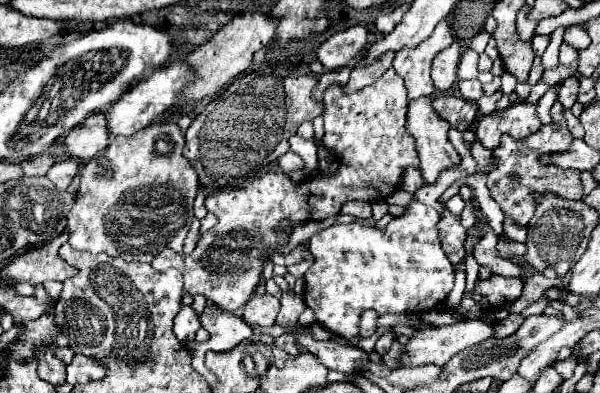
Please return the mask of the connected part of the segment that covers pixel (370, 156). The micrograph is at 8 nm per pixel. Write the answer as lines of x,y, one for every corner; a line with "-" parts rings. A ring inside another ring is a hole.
389,69
383,77
377,79
377,83
373,83
371,87
365,87
363,91
351,93
351,95
343,95
343,89
333,85
325,91
325,111
323,111
323,119
325,119
325,137
323,143
329,151
335,151
339,155
339,169
333,177
329,175
317,175
313,179
307,179
299,185
295,185
289,175
285,173
275,173
269,171
259,179
253,179
247,187
243,189
221,189
221,191
213,191
205,205
207,211
217,215
219,223
209,229
207,233
203,233
203,237
199,239
195,251
191,255
185,253
175,253
175,251
167,251
163,249
153,261
151,267
155,271
167,271
171,267
175,267
177,271
181,271
183,275
183,291
189,295
203,295
205,299
215,301
219,307
227,309
227,311
235,311
239,307
243,307
251,295
255,293
255,287
261,279
261,271
263,271
263,263
267,263
267,249
275,247
275,245
285,245
289,235
283,231
273,231
273,227
283,221
289,219
295,225
305,223
305,221
323,221
327,217
333,217
341,211
343,203
359,199
359,201
383,201
387,199
395,189
399,189
399,181
403,175
403,169
407,165
419,167
419,157
413,145
411,135
407,133
405,121
407,121
407,91
403,79
399,79
399,75
395,73
395,69

